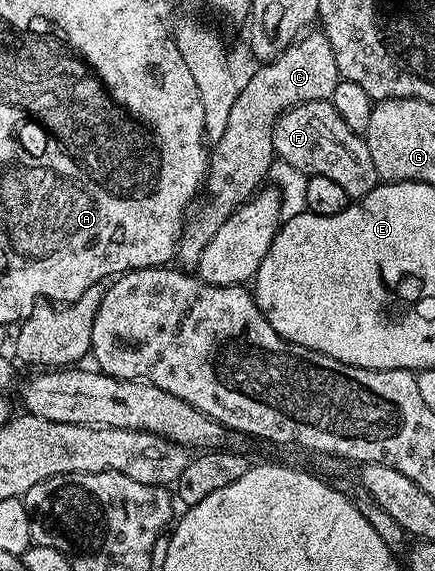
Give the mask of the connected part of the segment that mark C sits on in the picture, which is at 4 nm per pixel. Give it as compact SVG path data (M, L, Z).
M318 28L303 34L280 56L257 68L259 70L246 83L241 83L232 112L228 112L224 134L209 151L204 183L207 198L203 197L197 203L198 211L196 206L185 219L182 235L178 238L176 258L183 262L183 267L197 267L204 248L208 248L208 240L216 236L216 228L232 217L234 211L267 181L270 167L276 161L273 128L278 118L302 102L333 99L334 89L340 81L332 44L328 44L326 35Z

